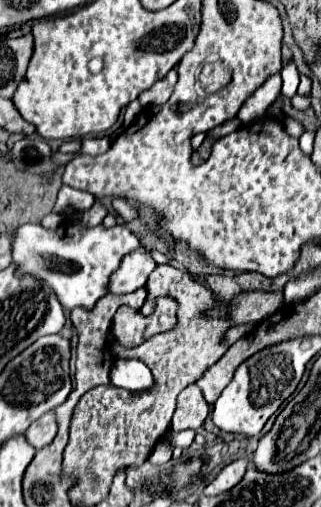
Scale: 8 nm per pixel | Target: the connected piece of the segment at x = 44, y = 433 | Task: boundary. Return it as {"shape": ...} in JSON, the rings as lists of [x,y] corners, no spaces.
{"shape":[[[48,411],[48,415],[42,415],[40,421],[32,423],[32,427],[28,427],[28,431],[24,433],[24,437],[26,437],[26,441],[28,441],[34,449],[42,449],[42,447],[46,447],[48,443],[52,443],[56,431],[58,431],[56,417],[54,417],[52,411]]]}

